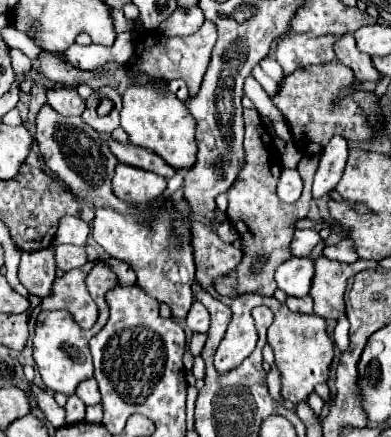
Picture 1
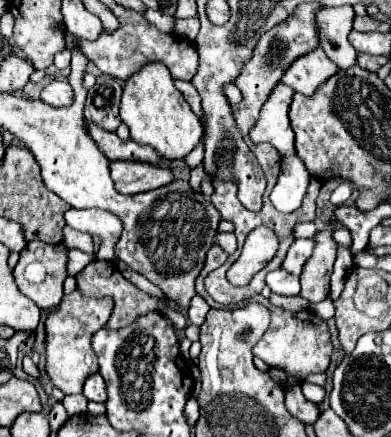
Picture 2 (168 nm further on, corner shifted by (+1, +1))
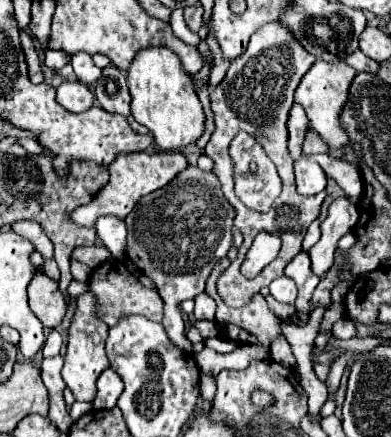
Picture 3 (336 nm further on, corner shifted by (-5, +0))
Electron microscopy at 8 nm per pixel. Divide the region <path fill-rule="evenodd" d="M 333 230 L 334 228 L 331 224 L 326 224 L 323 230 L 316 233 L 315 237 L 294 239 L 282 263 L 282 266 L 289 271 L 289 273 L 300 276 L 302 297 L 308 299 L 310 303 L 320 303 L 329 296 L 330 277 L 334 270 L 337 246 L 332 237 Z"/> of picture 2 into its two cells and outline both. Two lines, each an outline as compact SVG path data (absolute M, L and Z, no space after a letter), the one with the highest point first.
M326 224L323 230L316 233L315 250L302 269L301 294L310 303L320 303L329 296L330 277L334 270L337 246L332 237L333 230L331 224Z
M314 237L294 239L287 250L282 266L292 275L301 276L305 262L310 259L315 250L315 244Z

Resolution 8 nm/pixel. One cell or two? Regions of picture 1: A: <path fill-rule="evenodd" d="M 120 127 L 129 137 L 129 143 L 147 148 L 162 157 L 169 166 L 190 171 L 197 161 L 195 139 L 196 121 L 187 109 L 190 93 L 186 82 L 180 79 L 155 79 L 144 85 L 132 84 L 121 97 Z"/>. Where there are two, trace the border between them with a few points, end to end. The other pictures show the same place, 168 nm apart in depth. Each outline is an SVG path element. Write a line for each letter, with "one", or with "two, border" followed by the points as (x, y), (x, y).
A: two, border (166, 82), (166, 89), (186, 103)

